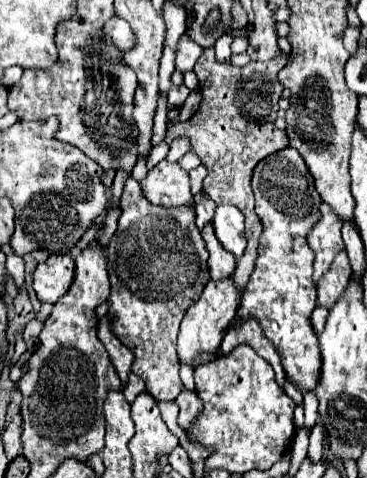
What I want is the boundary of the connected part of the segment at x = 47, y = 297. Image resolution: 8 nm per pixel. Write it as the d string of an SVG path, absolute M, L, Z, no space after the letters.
M51 254L47 262L35 268L33 288L41 302L55 304L71 286L75 262L65 254Z

